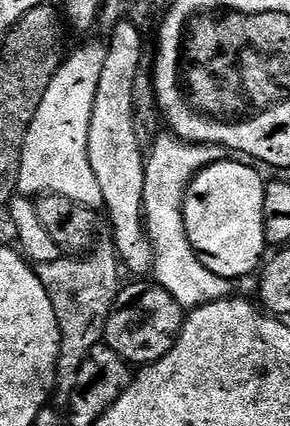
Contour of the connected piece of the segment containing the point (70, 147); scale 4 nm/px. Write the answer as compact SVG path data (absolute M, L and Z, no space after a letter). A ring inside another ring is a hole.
M103 41L88 42L71 54L72 51L61 61L54 80L50 80L50 88L46 88L46 96L42 96L42 104L26 132L18 190L24 196L66 196L66 200L74 200L96 212L103 207L104 201L102 188L88 159L88 137L94 96L106 60L106 46Z

